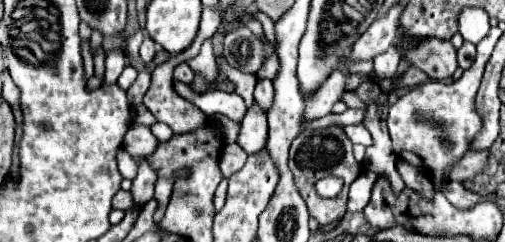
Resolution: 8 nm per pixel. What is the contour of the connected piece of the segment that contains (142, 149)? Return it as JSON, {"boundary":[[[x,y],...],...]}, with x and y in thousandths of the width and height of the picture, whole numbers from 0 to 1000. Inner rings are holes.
{"boundary":[[[261,517],[261,525],[250,541],[246,616],[250,616],[257,640],[289,649],[289,640],[297,640],[297,632],[305,624],[309,599],[313,599],[313,574],[301,558],[297,525]]]}

